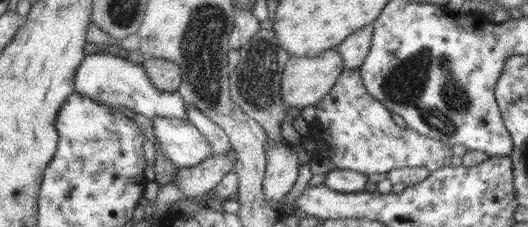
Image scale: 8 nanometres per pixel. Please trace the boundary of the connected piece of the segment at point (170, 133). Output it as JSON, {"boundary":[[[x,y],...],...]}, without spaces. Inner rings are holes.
{"boundary":[[[155,116],[151,121],[161,151],[177,167],[196,166],[212,155],[206,137],[186,119]]]}

